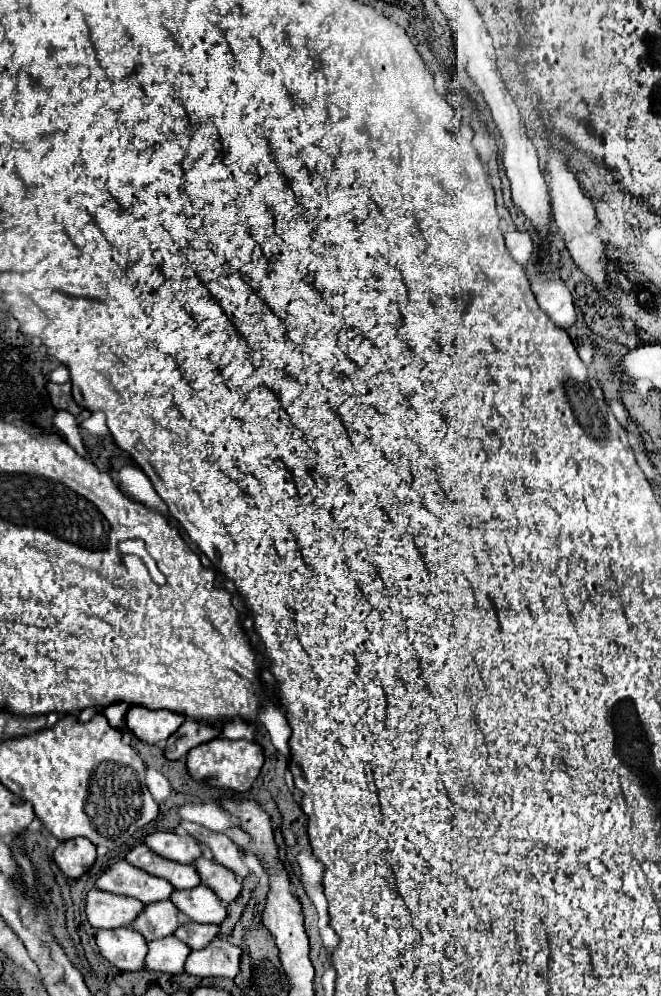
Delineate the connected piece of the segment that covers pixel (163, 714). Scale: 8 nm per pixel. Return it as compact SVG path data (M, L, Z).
M130 707L126 713L128 729L144 743L158 743L168 739L180 725L184 723L184 715L176 715L166 709L150 711L146 707Z

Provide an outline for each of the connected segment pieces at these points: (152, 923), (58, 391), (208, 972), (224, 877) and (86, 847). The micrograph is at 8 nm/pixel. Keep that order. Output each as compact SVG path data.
M168 899L146 905L146 909L134 921L134 929L140 931L146 941L172 935L176 927L180 927L180 911L176 911L176 905Z
M48 383L48 395L50 395L50 399L52 399L52 405L56 407L56 409L64 409L64 411L68 411L68 413L72 413L72 415L80 415L82 413L82 409L74 403L74 399L72 399L72 393L70 393L70 383L62 383L62 385L56 385L56 383Z
M214 939L206 949L192 951L186 959L186 973L196 977L236 977L240 973L242 949Z
M200 857L196 861L196 869L200 873L202 883L206 883L210 889L214 889L226 905L240 897L242 885L236 879L234 871L228 871L226 867L220 867L214 859L204 859L204 857Z
M76 837L58 845L58 849L54 851L54 861L66 877L78 879L94 865L96 847L88 839Z

